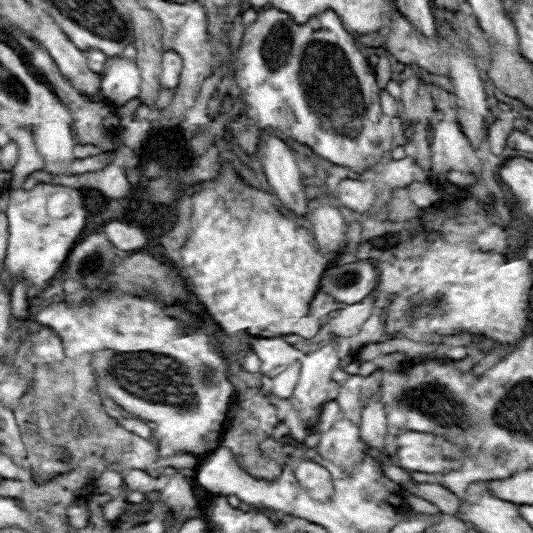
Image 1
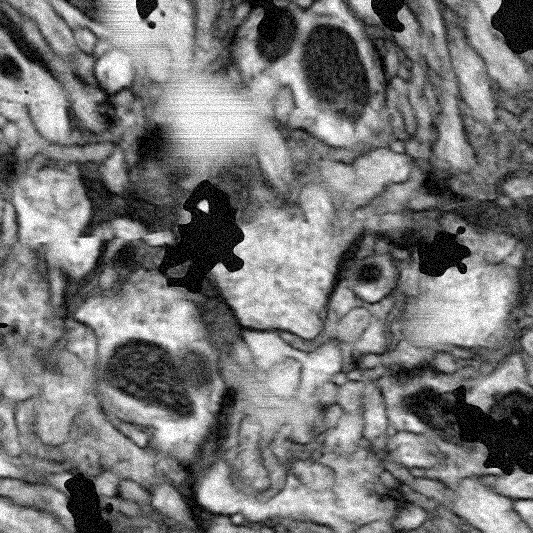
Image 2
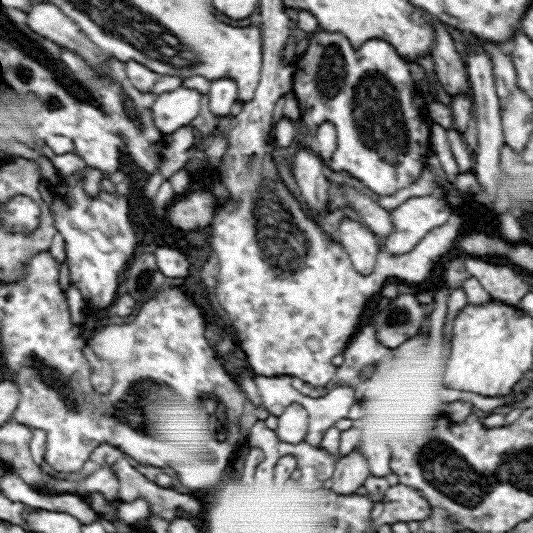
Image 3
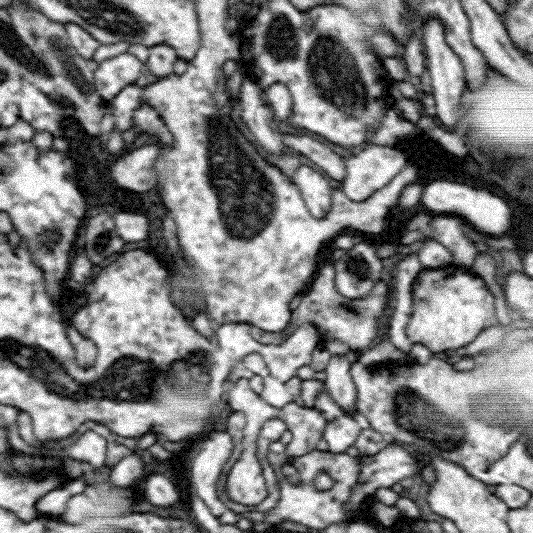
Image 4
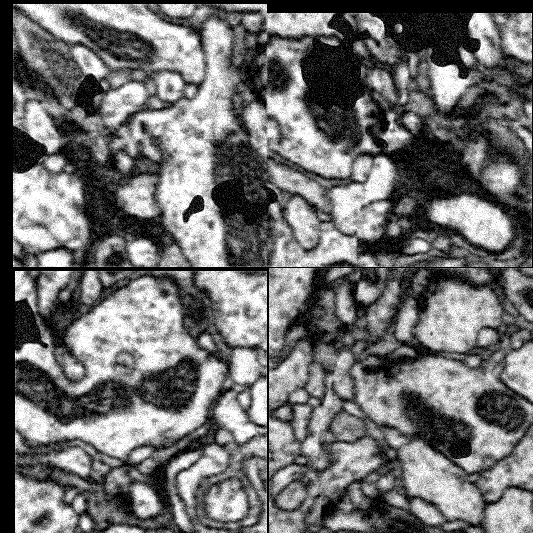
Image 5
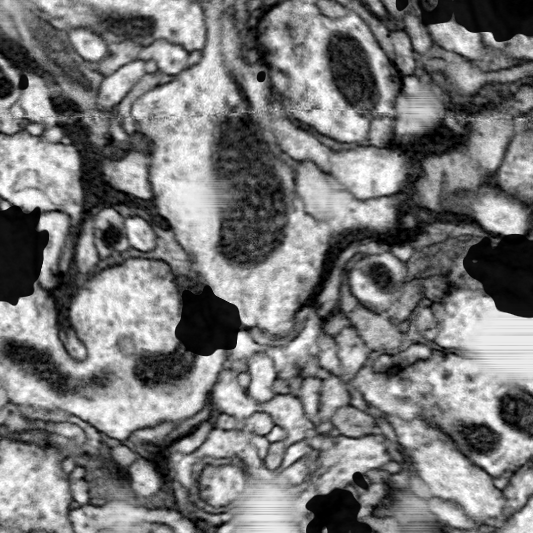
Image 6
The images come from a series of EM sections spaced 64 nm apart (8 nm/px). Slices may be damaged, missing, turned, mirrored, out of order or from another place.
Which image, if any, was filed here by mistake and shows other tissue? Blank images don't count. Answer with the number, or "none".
none

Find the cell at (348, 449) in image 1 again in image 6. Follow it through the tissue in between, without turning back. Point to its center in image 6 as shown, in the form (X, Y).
(335, 393)

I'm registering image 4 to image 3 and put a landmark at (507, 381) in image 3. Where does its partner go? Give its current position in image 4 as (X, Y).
(466, 334)

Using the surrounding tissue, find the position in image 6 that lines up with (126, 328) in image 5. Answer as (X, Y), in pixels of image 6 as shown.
(125, 310)

